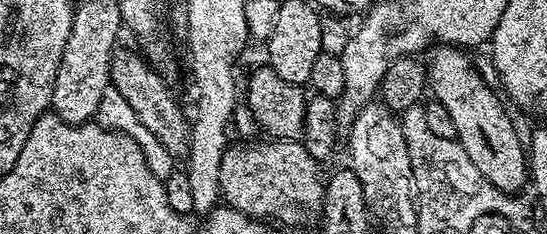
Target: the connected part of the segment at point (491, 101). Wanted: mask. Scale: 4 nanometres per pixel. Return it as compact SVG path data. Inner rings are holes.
M435 44L430 53L430 65L425 66L425 80L433 100L447 108L457 133L457 141L468 151L468 159L476 171L507 195L517 194L517 189L528 181L528 153L524 141L518 138L518 129L502 106L503 98L490 90L490 85L474 70L466 58L467 50L456 45Z

